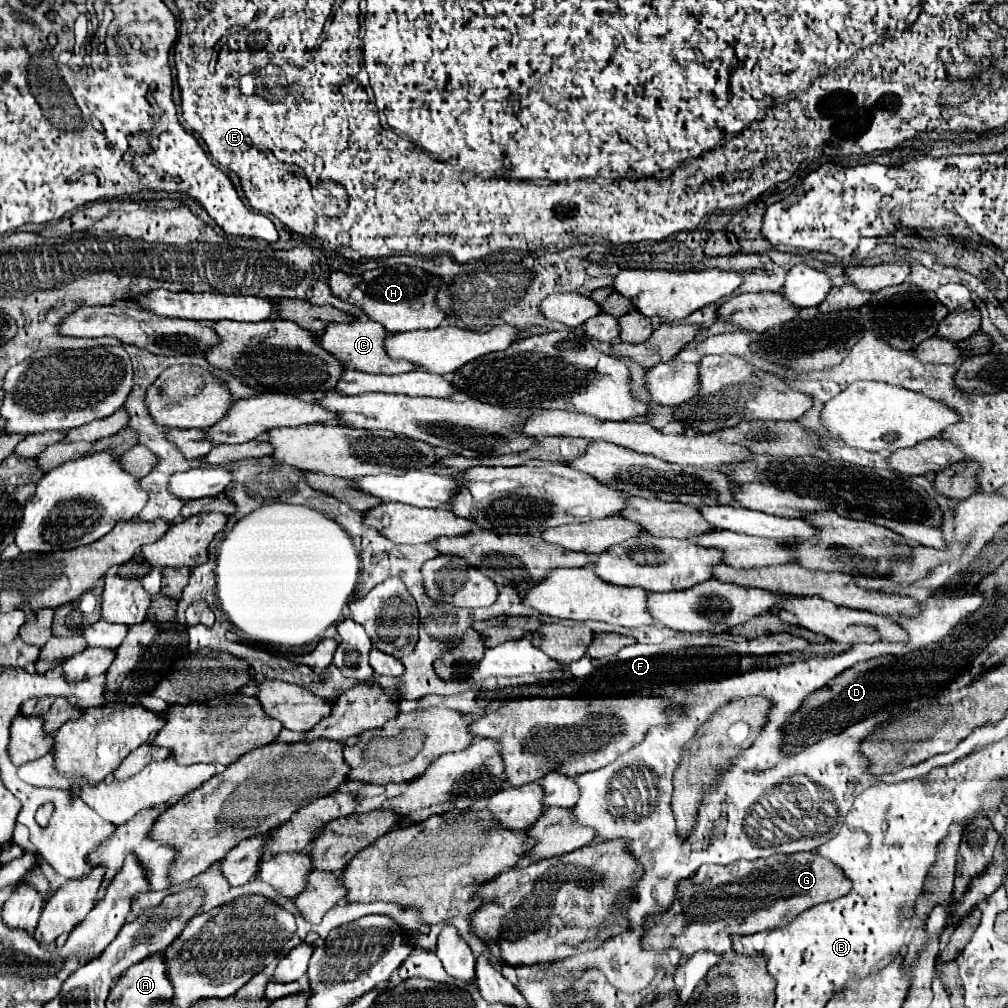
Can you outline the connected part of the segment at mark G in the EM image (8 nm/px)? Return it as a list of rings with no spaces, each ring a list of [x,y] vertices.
[[[818,851],[794,853],[794,855],[774,855],[768,859],[756,861],[734,861],[730,865],[702,865],[690,881],[678,885],[678,901],[662,917],[650,917],[646,937],[642,939],[644,949],[670,949],[678,947],[682,955],[694,955],[700,949],[710,949],[714,953],[726,953],[732,949],[732,935],[752,935],[764,929],[776,929],[790,923],[802,911],[824,903],[834,901],[842,895],[848,895],[852,889],[850,879],[844,871],[834,865],[830,859],[822,857]]]

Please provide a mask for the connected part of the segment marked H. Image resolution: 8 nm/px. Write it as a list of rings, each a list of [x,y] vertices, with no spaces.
[[[392,265],[386,269],[372,269],[368,271],[366,287],[362,275],[348,275],[338,271],[330,275],[330,287],[336,297],[350,305],[362,307],[372,321],[382,323],[390,333],[434,329],[446,319],[446,313],[436,305],[436,295],[442,287],[442,279],[420,267]]]

